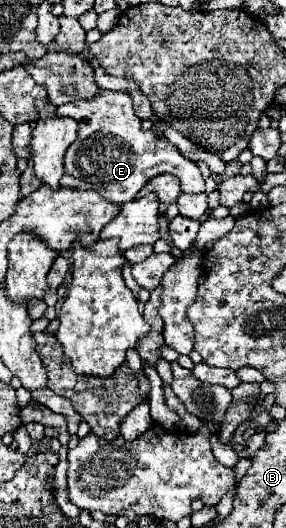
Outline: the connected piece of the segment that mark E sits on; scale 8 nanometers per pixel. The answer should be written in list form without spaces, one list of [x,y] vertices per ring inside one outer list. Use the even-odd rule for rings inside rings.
[[[101,91],[93,99],[77,99],[57,107],[57,115],[73,117],[79,125],[79,137],[65,153],[61,187],[95,189],[113,203],[127,203],[137,197],[149,179],[171,173],[179,177],[185,193],[205,193],[205,179],[197,163],[185,159],[169,141],[157,139],[155,131],[141,129],[141,119],[133,113],[133,101],[127,93]],[[89,167],[95,167],[97,175],[89,175]]]

